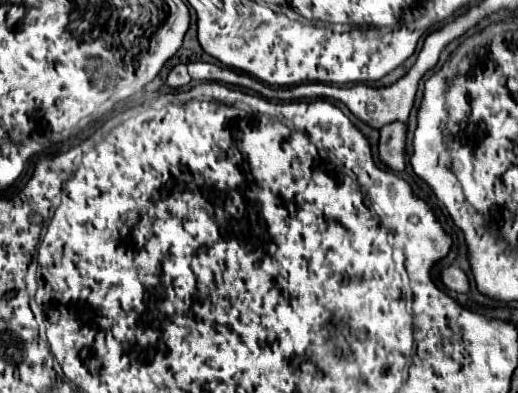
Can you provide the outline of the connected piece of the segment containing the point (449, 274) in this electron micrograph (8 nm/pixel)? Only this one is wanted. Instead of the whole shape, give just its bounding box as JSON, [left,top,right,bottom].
[440,266,470,292]

